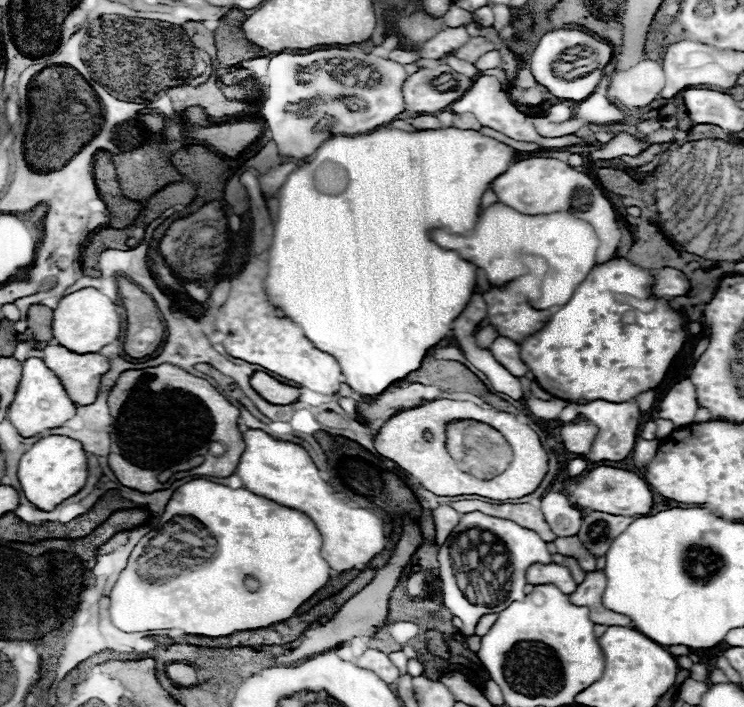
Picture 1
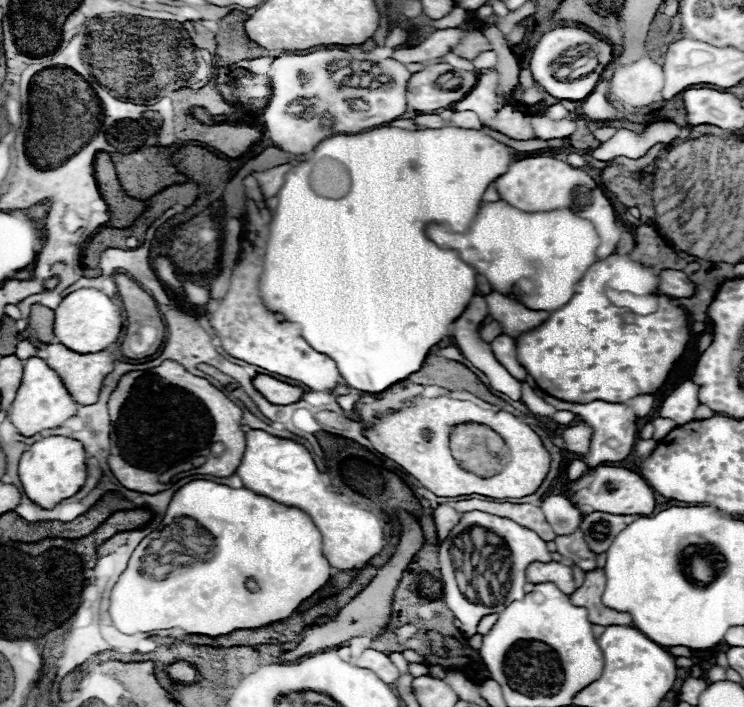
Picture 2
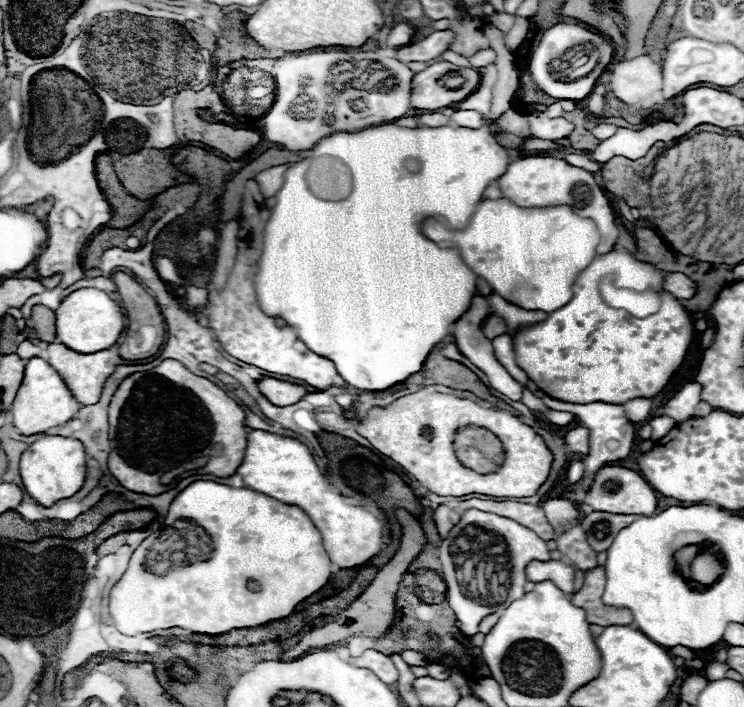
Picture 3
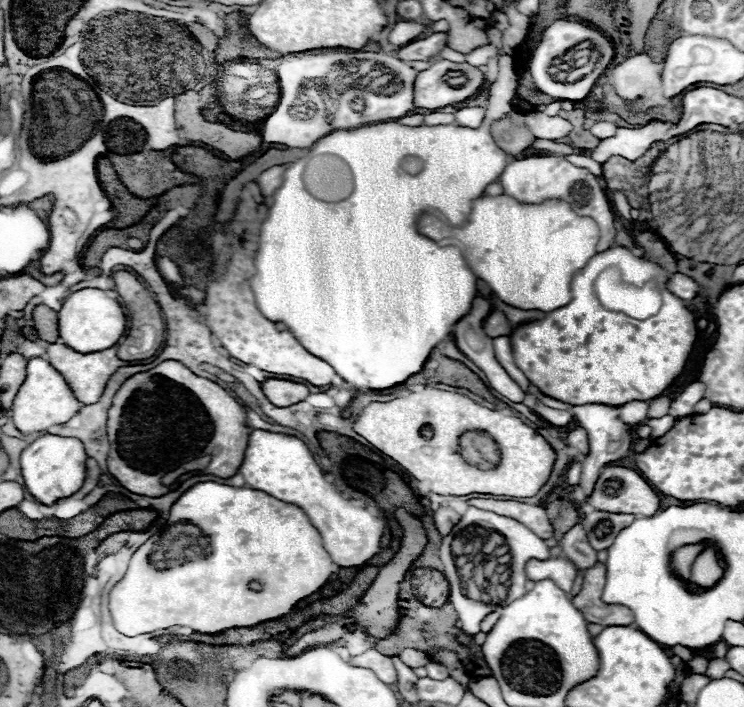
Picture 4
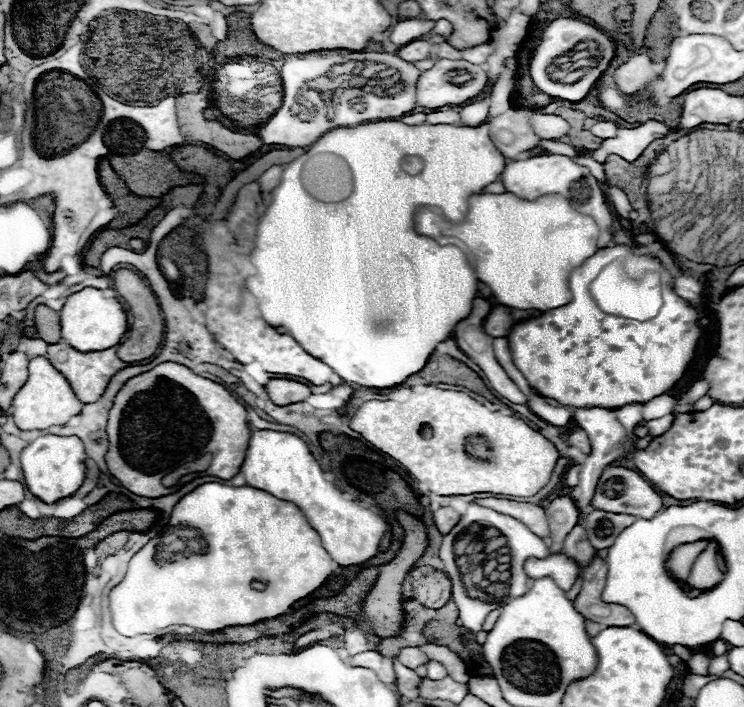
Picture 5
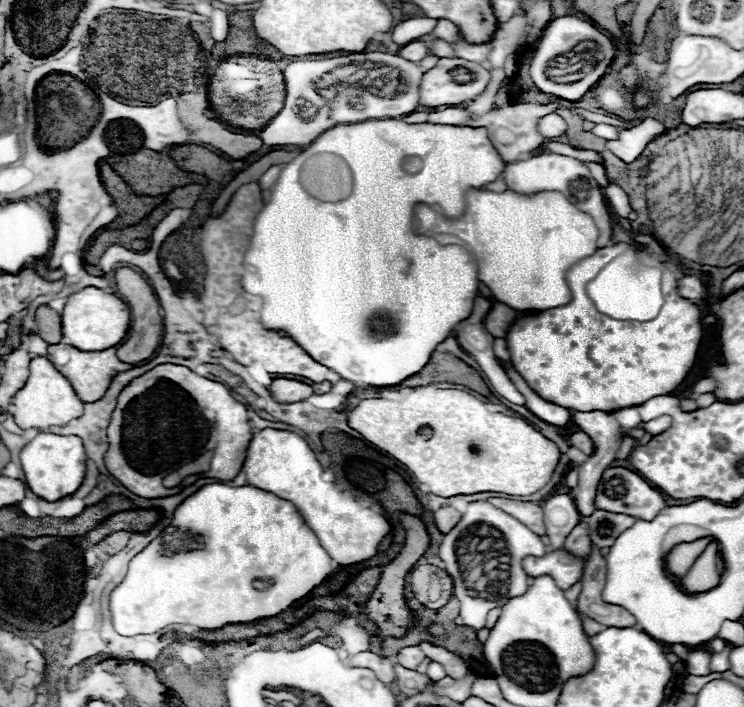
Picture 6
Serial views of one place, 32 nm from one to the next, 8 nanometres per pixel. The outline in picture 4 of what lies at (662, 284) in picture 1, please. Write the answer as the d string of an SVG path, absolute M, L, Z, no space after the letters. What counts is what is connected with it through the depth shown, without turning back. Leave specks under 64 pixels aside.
M672 274L670 278L668 278L668 282L666 282L666 288L674 294L674 296L678 296L678 298L682 298L682 300L692 300L696 294L698 294L698 284L690 278L690 276L684 276L684 274Z

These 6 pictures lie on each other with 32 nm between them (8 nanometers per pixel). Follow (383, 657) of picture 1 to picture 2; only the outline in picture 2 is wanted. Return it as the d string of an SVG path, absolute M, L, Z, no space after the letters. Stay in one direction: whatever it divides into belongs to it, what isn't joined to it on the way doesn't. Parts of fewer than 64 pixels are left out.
M366 649L360 656L360 667L372 669L386 684L392 684L398 680L398 668L382 652Z

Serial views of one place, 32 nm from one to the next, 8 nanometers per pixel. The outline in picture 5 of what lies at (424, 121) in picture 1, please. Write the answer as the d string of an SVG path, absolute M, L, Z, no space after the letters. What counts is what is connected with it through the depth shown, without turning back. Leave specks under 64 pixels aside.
M430 112L426 114L428 124L456 124L460 120L458 112Z

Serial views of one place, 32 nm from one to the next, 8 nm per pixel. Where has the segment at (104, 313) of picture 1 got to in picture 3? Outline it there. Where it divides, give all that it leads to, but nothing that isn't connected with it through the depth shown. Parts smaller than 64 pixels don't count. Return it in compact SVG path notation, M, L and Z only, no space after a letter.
M80 288L68 294L56 310L56 342L80 354L92 354L110 348L124 330L124 314L120 306L102 290Z

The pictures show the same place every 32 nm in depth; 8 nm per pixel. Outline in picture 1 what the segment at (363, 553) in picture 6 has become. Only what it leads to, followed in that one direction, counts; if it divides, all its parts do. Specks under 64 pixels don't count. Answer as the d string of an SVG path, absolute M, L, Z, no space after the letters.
M246 430L246 432L242 432L242 440L244 440L244 452L240 456L236 476L242 480L244 488L258 494L258 496L264 496L268 500L274 500L280 506L286 506L286 508L292 508L292 510L298 510L298 512L306 514L322 534L322 558L330 564L330 568L334 572L340 574L340 572L350 570L350 568L360 568L362 570L378 552L384 550L384 546L386 546L384 522L376 514L372 514L370 510L354 508L354 506L338 500L330 492L330 486L320 478L320 472L318 472L316 464L312 462L312 458L308 456L308 452L302 446L292 444L292 442L276 440L276 438L268 436L262 430Z

